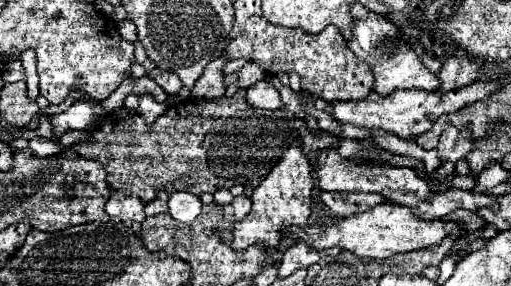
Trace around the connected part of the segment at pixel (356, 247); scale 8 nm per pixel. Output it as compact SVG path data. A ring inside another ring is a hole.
M377 204L377 206L369 208L367 212L347 216L345 220L341 220L339 224L333 224L329 228L325 228L325 226L313 226L307 230L291 228L291 232L287 232L287 234L295 240L307 240L307 244L315 250L339 246L341 250L349 250L359 258L381 258L383 260L383 258L389 258L399 252L413 252L413 250L423 250L429 246L439 246L441 240L463 236L465 232L467 230L453 220L451 222L443 220L443 218L423 220L423 218L415 216L407 206Z

